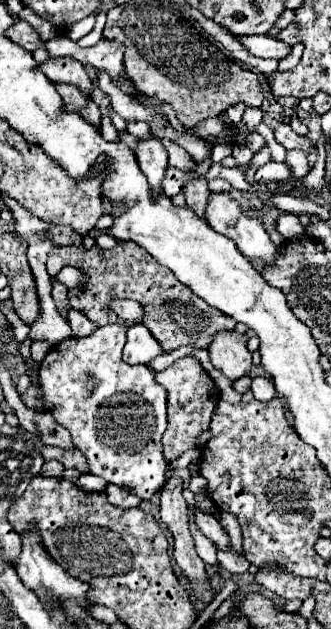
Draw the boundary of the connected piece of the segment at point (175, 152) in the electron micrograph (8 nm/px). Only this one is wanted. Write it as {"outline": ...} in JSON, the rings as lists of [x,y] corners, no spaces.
{"outline":[[[158,139],[158,141],[162,141],[162,145],[168,151],[168,167],[174,167],[174,169],[180,169],[180,171],[192,171],[192,169],[196,169],[196,163],[192,161],[190,153],[184,151],[180,145],[176,145],[170,139]]]}

